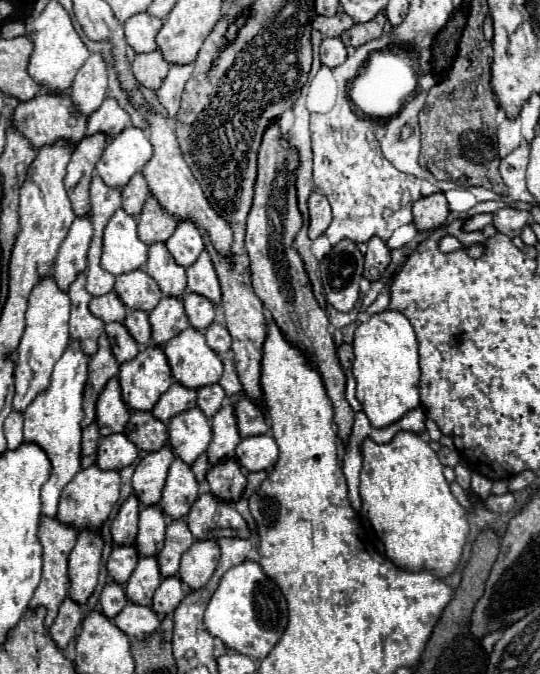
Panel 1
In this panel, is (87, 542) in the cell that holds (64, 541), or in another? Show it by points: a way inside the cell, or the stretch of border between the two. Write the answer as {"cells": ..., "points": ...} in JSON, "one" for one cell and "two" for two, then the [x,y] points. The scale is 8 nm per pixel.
{"cells":"two","points":[[67,597],[68,588],[70,587],[70,581],[68,576],[68,558],[70,552],[72,552],[74,546],[76,545],[79,531]]}

